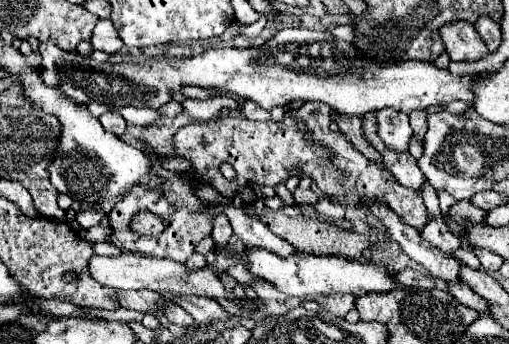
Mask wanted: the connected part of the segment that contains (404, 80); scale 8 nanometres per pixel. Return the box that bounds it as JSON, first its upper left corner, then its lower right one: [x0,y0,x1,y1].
[38,28,474,116]

